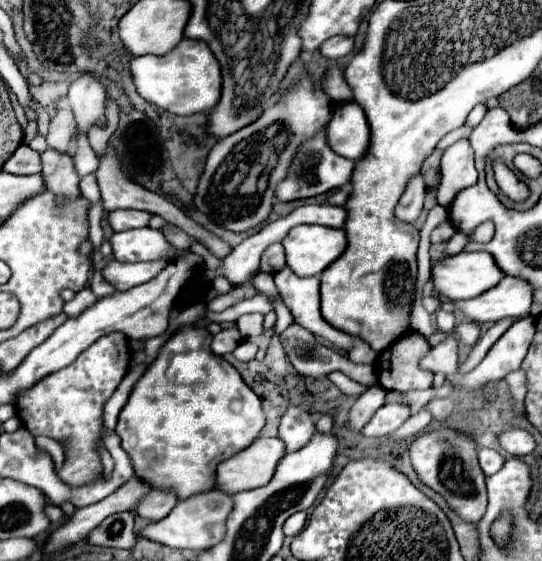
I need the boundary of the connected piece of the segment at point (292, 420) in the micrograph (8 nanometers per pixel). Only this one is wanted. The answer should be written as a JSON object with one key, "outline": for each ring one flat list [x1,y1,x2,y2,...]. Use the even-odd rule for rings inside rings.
{"outline":[[288,405,286,413,282,415,280,431,278,431,278,437,288,445,288,453,304,447,314,435,314,431,316,431,316,425,310,413,306,413,296,405]]}

